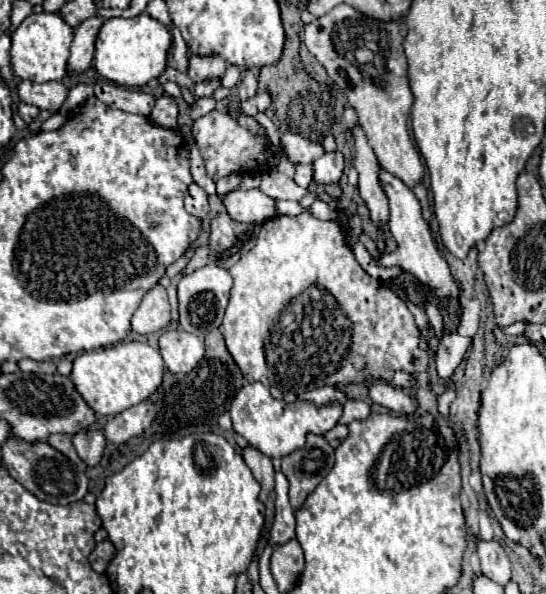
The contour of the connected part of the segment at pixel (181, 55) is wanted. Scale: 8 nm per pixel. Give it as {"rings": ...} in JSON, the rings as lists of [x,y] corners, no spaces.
{"rings":[[[172,25],[172,37],[174,37],[174,61],[176,61],[176,67],[180,71],[186,71],[186,63],[188,63],[188,47],[186,47],[186,41],[182,37],[182,33],[178,31],[176,25]]]}

